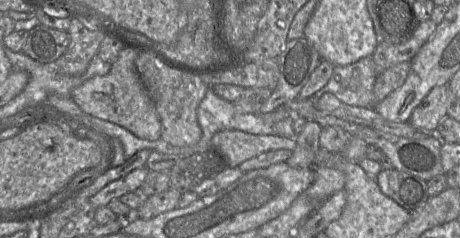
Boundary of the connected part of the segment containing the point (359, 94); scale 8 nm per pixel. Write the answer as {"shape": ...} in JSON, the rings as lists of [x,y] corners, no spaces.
{"shape":[[[372,56],[362,58],[350,65],[335,66],[328,83],[308,99],[314,104],[324,93],[332,93],[342,103],[374,109],[379,103],[373,91],[377,76]]]}

